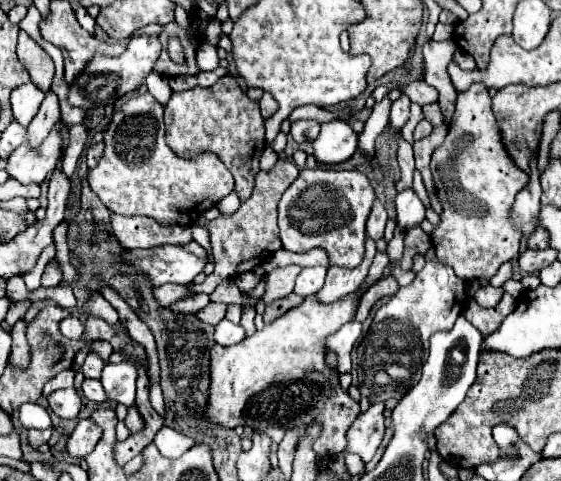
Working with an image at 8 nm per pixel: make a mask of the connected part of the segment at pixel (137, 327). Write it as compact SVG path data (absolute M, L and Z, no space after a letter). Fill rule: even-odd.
M106 283L103 284L101 292L104 298L117 310L121 322L124 322L132 339L145 347L147 362L149 362L149 366L147 366L149 380L159 384L159 354L157 354L157 344L150 329L140 320L128 303Z

